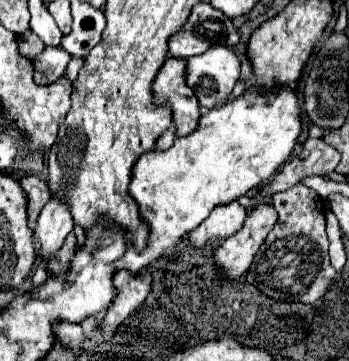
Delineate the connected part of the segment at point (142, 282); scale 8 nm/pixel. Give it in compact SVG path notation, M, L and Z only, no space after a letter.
M121 270L115 274L113 282L117 286L117 298L113 300L113 306L109 306L105 312L105 322L103 322L105 338L111 338L119 328L119 324L143 304L151 288L151 276L147 270L143 270L137 276L129 276L129 272Z

